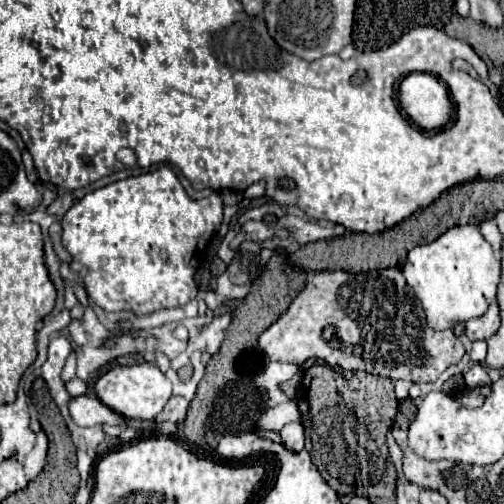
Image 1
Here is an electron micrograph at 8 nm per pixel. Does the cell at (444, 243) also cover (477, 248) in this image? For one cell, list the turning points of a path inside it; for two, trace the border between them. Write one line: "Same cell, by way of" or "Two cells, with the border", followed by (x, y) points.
Same cell, by way of (466, 247)

